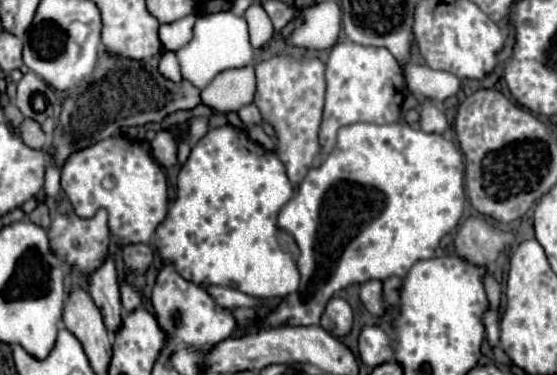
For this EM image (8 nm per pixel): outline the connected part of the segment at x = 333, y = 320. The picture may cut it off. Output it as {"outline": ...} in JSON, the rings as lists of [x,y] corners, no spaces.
{"outline":[[[331,298],[321,314],[321,328],[331,332],[335,338],[343,338],[351,332],[353,326],[353,312],[351,306],[343,298]]]}

